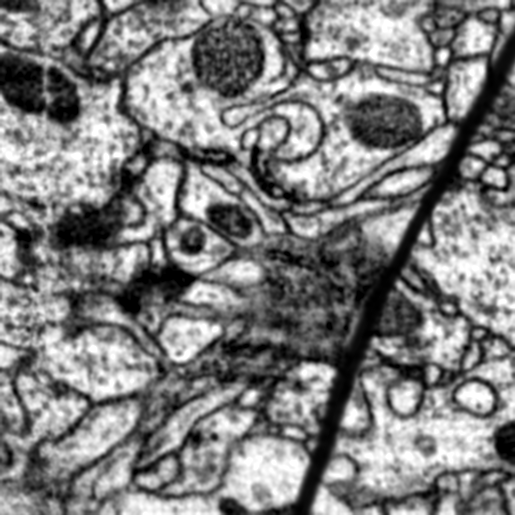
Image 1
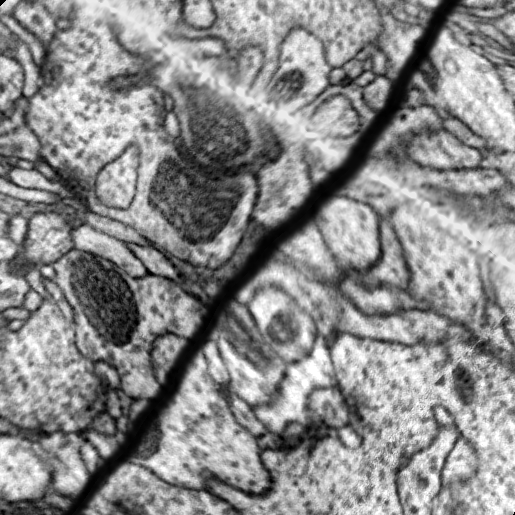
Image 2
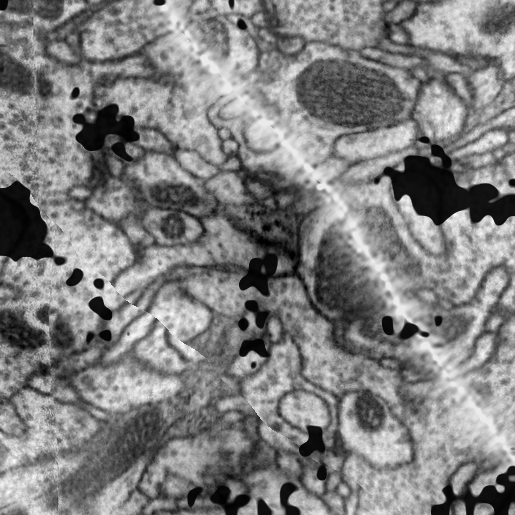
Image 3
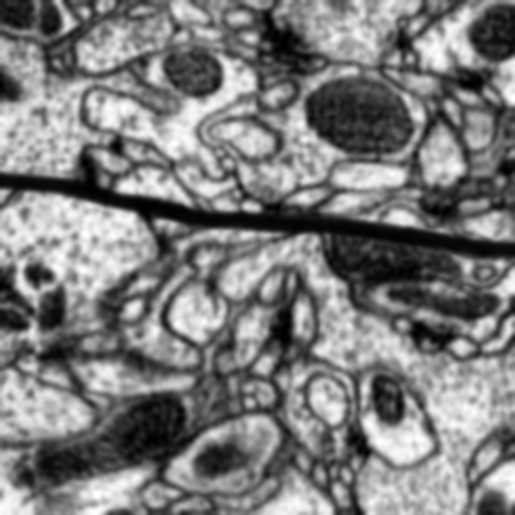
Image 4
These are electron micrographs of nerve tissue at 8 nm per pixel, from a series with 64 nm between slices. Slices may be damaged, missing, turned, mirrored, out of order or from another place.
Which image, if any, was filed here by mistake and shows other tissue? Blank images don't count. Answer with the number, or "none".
none

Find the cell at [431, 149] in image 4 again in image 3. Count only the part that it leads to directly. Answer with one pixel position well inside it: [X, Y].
[441, 116]

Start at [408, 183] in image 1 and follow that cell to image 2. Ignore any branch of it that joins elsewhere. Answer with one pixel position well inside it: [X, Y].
[155, 261]

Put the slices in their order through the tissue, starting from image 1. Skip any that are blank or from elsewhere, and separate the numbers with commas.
1, 2, 3, 4

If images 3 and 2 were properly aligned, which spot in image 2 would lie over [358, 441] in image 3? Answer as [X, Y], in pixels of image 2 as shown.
[322, 67]

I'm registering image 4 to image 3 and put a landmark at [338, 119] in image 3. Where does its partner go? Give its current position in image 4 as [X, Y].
[345, 143]

